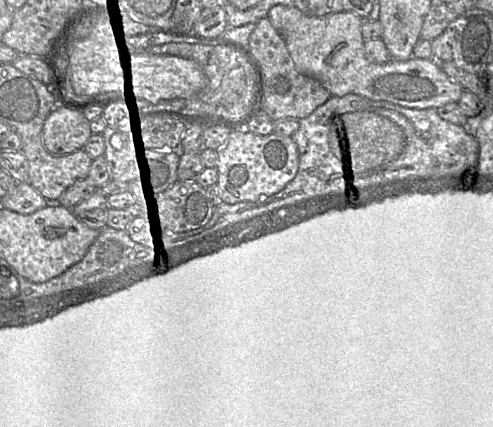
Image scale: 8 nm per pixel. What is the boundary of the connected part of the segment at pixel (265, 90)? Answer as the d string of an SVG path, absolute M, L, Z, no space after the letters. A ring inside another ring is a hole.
M267 17L256 23L244 49L251 66L260 76L260 91L256 93L252 102L253 113L261 112L272 121L300 120L310 115L331 95L317 80L295 67L282 35Z

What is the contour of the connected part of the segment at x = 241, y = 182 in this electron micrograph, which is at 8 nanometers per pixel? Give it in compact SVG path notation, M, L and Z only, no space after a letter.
M233 126L227 141L217 151L217 172L223 202L257 201L281 191L296 175L298 151L291 136L259 135L242 126Z

